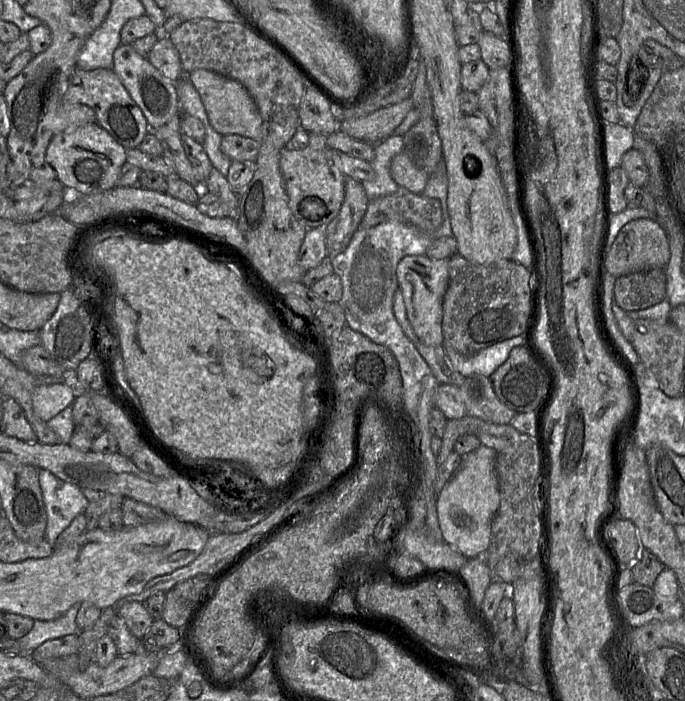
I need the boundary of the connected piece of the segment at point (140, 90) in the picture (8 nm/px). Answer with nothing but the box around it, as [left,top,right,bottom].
[113,44,180,129]

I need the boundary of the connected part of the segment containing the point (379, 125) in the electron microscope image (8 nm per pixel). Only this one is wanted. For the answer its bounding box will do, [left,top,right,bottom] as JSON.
[339,98,413,143]

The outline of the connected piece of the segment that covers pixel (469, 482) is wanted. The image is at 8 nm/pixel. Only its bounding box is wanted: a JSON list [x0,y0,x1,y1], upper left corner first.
[437,444,500,559]

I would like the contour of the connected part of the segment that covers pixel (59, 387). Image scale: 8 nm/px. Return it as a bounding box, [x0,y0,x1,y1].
[32,384,75,422]

